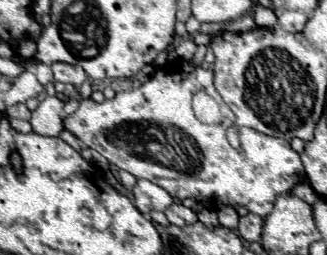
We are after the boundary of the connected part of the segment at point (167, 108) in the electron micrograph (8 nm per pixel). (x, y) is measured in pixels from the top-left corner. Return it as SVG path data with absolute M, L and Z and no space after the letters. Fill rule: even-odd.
M195 67L191 73L159 69L141 87L131 89L131 91L121 91L111 101L93 103L91 99L81 99L79 109L73 115L67 115L63 119L63 127L71 131L79 141L83 141L85 147L95 149L109 163L113 163L115 167L123 171L129 171L137 179L149 179L153 183L161 181L161 187L165 187L171 195L179 199L195 197L197 201L213 201L213 181L217 181L221 185L219 193L221 197L225 197L227 203L245 205L251 213L265 217L271 213L277 195L287 193L293 185L299 183L297 173L303 171L301 159L285 139L269 137L269 135L263 135L247 127L239 129L241 151L233 149L227 141L227 129L233 123L235 123L233 113L229 111L229 107L213 87L213 71L207 71L203 67ZM197 91L209 93L211 99L215 101L216 109L207 119L203 119L203 115L199 117L191 109L191 99L197 95Z

